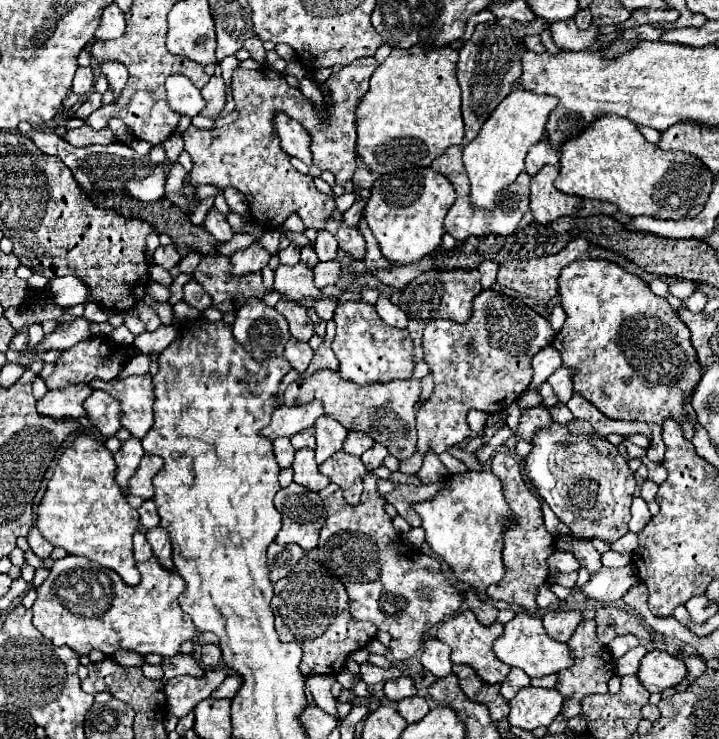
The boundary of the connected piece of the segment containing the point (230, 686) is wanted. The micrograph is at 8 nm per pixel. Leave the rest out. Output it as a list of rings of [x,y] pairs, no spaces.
[[[231,674],[231,676],[227,676],[221,682],[221,686],[211,694],[211,698],[215,698],[215,700],[219,700],[219,698],[233,698],[235,692],[239,690],[239,684],[241,684],[239,676],[237,674]]]

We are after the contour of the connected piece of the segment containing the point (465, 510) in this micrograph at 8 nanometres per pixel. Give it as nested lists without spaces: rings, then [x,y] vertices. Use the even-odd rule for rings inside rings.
[[[491,470],[453,474],[445,482],[445,488],[429,502],[413,506],[423,520],[425,540],[435,554],[439,554],[451,568],[453,576],[471,584],[477,592],[485,592],[491,584],[497,584],[503,574],[503,528],[509,518],[509,508],[503,498],[501,482]]]

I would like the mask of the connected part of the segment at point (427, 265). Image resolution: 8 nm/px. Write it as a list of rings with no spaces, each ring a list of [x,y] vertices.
[[[427,256],[415,264],[409,264],[409,266],[391,266],[389,270],[379,270],[375,276],[379,282],[383,282],[387,286],[405,288],[413,278],[417,278],[421,272],[431,270],[431,268],[433,268],[433,260],[431,260],[431,256]]]

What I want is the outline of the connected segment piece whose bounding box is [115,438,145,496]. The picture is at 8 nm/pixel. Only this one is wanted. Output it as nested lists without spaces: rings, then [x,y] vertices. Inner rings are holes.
[[[129,438],[127,442],[121,444],[121,450],[115,454],[115,462],[117,462],[117,484],[121,488],[121,492],[127,496],[129,494],[129,478],[135,474],[141,458],[143,458],[143,448],[141,442],[137,438]]]

